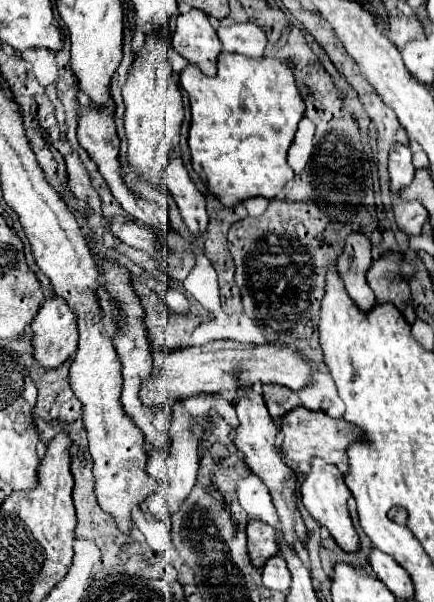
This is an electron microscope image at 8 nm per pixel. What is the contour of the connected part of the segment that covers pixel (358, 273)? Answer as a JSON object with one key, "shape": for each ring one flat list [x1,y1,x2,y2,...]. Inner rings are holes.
{"shape":[[356,232,346,236,344,252,338,258,338,270,344,280,344,286,362,312,368,312,376,302,376,296,366,282,366,270,372,262,370,250,370,240,364,234]]}

